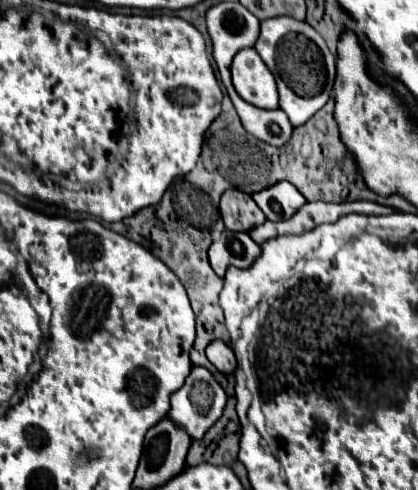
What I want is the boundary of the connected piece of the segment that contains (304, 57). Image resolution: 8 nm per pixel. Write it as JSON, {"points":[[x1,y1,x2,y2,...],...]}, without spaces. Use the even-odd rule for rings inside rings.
{"points":[[276,16,262,22,260,38,254,48,276,78,280,108,294,126,306,124,330,100,336,78,336,58,326,40,306,20,300,22,292,16]]}

